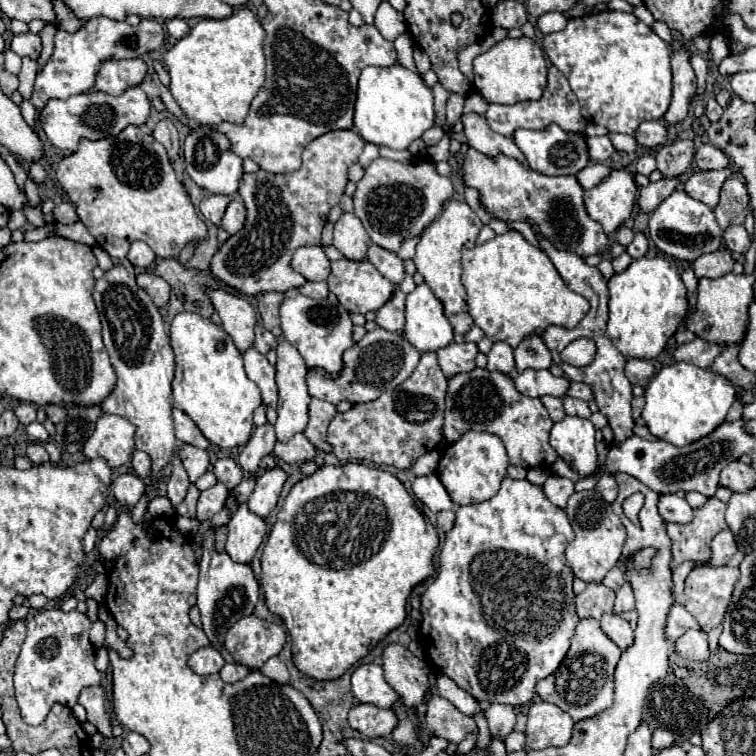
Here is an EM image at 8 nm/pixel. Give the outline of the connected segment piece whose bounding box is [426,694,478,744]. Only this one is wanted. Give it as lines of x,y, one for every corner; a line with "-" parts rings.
432,696
428,702
426,712
426,728
440,738
446,738
448,742
460,744
466,736
466,732
476,732
476,722
462,714
452,702
448,702
442,696

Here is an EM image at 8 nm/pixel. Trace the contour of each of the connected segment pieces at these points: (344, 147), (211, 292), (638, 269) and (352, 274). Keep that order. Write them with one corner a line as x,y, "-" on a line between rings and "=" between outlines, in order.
334,130
306,146
298,172
270,174
266,170
258,170
244,174
238,194
248,210
246,224
214,254
210,262
212,274
248,296
270,290
288,292
306,284
306,280
290,268
290,258
300,246
320,244
320,234
326,224
324,214
328,218
328,212
334,206
330,198
340,198
344,194
348,184
348,166
358,162
364,144
366,142
354,130
=
206,288
206,294
222,318
222,330
232,336
236,348
244,352
254,342
254,326
256,312
254,308
240,296
228,294
224,288
=
656,256
652,260
634,260
624,272
614,274
608,280
610,290
610,318
608,318
608,338
614,346
628,358
656,358
668,344
670,336
678,330
680,322
688,314
686,288
680,280
676,262
=
334,260
332,262
332,272
328,276
328,286
330,292
336,294
338,302
344,304
344,308
348,308
348,312
356,312
356,314
366,314
370,310
378,310
394,292
394,284
390,280
386,280
372,262
368,260

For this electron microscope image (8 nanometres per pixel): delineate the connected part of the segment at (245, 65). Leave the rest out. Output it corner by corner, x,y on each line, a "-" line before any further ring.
238,8
230,18
224,20
202,18
184,38
180,38
164,54
162,62
170,74
170,92
184,110
184,114
204,126
214,126
224,120
232,124
244,124
250,102
264,84
262,40
264,40
264,30
248,8

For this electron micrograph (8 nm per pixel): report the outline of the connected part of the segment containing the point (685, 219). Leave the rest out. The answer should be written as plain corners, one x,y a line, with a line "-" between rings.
674,190
652,214
650,214
650,238
664,254
674,256
678,260
694,262
698,256
706,252
716,252
722,244
722,230
708,206
690,198
682,190

